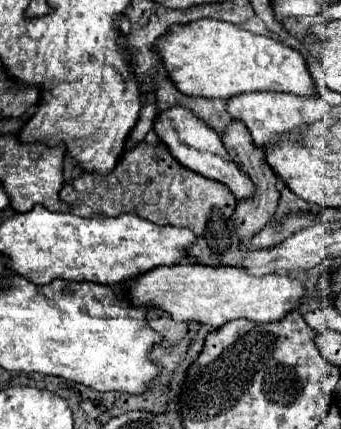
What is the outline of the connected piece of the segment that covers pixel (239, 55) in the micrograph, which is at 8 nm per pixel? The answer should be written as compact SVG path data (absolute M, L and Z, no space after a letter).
M193 20L193 24L173 24L155 50L167 70L169 80L181 94L205 98L229 98L243 92L291 92L311 96L313 78L303 56L267 36L257 36L235 24L221 20Z

